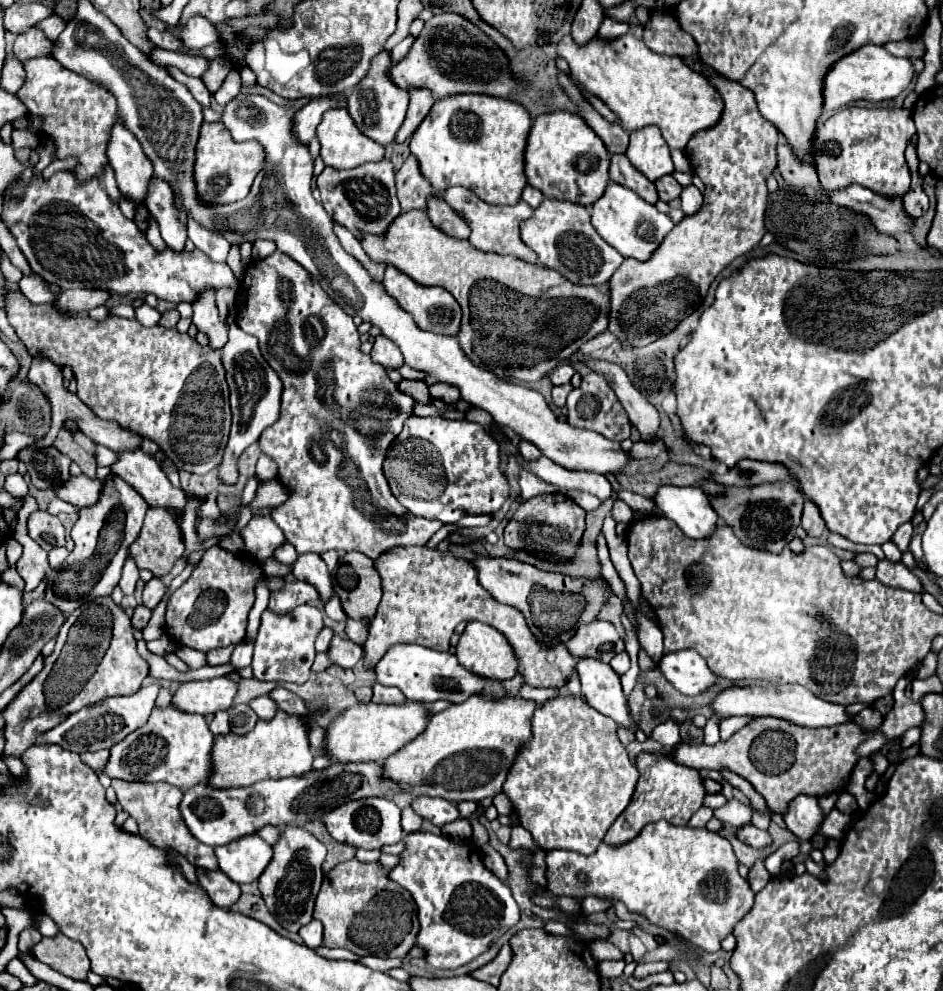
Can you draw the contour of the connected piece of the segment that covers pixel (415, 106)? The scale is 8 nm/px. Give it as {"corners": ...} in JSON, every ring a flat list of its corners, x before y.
{"corners":[[426,88,410,90,408,114,406,114,406,120,404,120,402,128,398,130,396,142,404,142,404,140,408,140,414,134,414,130,418,128,418,124,422,122,422,118,426,118,426,114,430,112,432,104,434,104,434,96,432,96,430,90,426,90]]}

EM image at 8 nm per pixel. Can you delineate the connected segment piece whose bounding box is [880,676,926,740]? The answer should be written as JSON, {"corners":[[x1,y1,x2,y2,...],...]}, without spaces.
{"corners":[[904,676,898,680,894,688,894,708,884,716,880,732,884,732,890,740,902,736,912,726,922,726,926,722,924,708,920,702,912,702,906,696,906,686,910,684,912,676]]}

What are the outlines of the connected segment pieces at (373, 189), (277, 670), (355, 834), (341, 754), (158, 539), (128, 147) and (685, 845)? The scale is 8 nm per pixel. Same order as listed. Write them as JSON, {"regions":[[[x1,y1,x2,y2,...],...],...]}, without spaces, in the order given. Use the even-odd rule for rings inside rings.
{"regions":[[[388,160,362,164,350,170,334,170,326,166,316,184,322,194,322,206,326,208,326,212,336,222,344,224,356,238,360,238,362,232,382,234,386,226,390,226,390,222,402,212,396,198,394,168]],[[300,604,286,614,276,614,272,610,264,610,262,624,258,630,258,638,254,642,254,676,258,680,274,680,274,682,296,682,304,684,310,674,310,666,314,662,316,650,314,640,322,630,322,614,312,604]],[[362,798,346,802,320,816,318,822,322,822,330,836,336,838,338,842,364,850,380,850,382,846,398,844,404,836,404,830,400,826,400,808,386,798]],[[410,700,404,704,356,704,338,716,326,730,326,754,336,762,384,762,422,734,430,716,426,704]],[[150,508,142,526,142,534,130,546,138,568,148,568,154,576,170,572,172,564,184,554,180,524,164,508]],[[122,120,112,126,106,158,116,172,120,192,130,196,136,204,144,202,148,180,154,176,152,162,142,152,138,138,124,126]],[[666,820,648,824,634,840,610,846,602,842,598,850,590,856,580,856,566,850,548,850,546,852,546,888,554,896,586,898,598,896,604,900,624,902,630,912,646,916,652,924,684,936,694,946,700,946,706,952,718,952,722,938,726,938,734,924,748,914,754,906,754,892,746,878,738,874,738,860,732,852,732,846,720,834,708,832,706,828,688,828,674,826],[584,870,586,880,582,882,576,874]]]}

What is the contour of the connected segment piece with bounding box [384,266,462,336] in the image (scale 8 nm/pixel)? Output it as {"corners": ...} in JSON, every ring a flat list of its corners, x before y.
{"corners":[[386,266,384,286,386,290,390,290,390,294,394,294,394,298,398,298,398,304,414,316,414,322,418,322,422,330,444,334,444,336,458,336,458,330,462,326,462,310,456,298,448,290,438,286,422,286,394,266]]}

